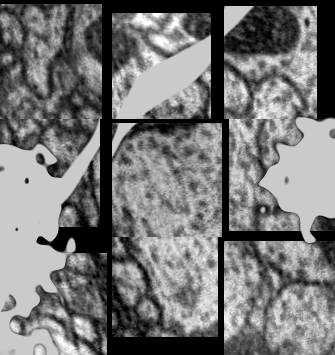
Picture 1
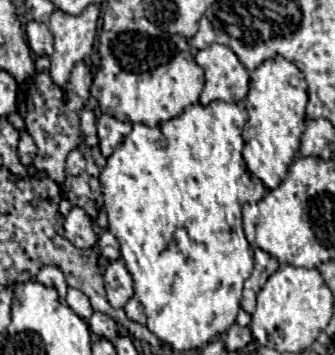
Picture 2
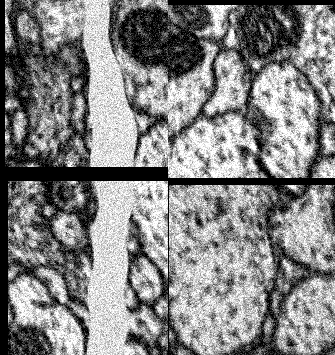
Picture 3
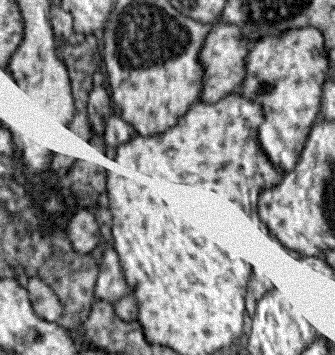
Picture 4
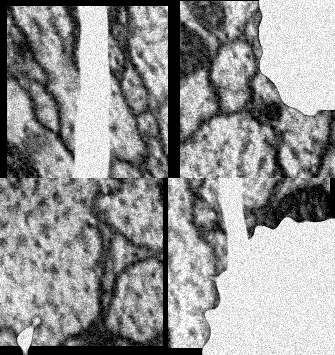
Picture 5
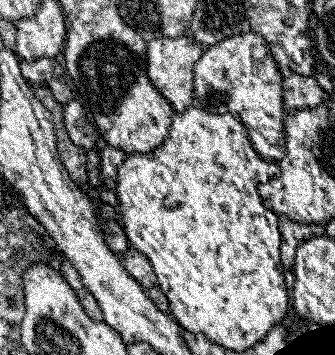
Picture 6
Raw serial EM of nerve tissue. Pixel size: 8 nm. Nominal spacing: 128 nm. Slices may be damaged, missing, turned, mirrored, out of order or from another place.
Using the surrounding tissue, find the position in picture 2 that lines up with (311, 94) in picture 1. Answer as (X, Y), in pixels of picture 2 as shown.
(319, 80)

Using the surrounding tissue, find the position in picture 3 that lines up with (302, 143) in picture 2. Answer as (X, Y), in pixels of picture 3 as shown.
(323, 148)

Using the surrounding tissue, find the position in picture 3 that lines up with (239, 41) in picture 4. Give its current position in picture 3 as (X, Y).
(238, 67)

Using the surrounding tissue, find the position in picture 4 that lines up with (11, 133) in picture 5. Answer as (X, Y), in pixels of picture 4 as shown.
(9, 328)

